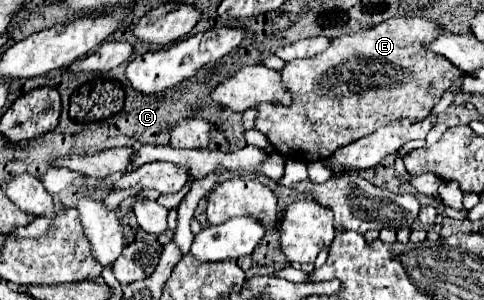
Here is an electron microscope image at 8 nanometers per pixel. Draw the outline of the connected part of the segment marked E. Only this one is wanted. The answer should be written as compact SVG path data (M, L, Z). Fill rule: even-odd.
M393 18L373 28L333 38L329 48L319 56L285 62L279 74L283 86L291 92L291 104L259 104L259 108L255 108L255 128L267 136L269 144L281 156L299 162L315 162L331 158L337 148L347 146L363 136L369 136L377 128L393 124L399 118L423 120L439 102L443 92L449 90L453 82L461 78L459 68L455 68L447 58L437 56L423 46L435 40L439 32L441 26L425 18Z

